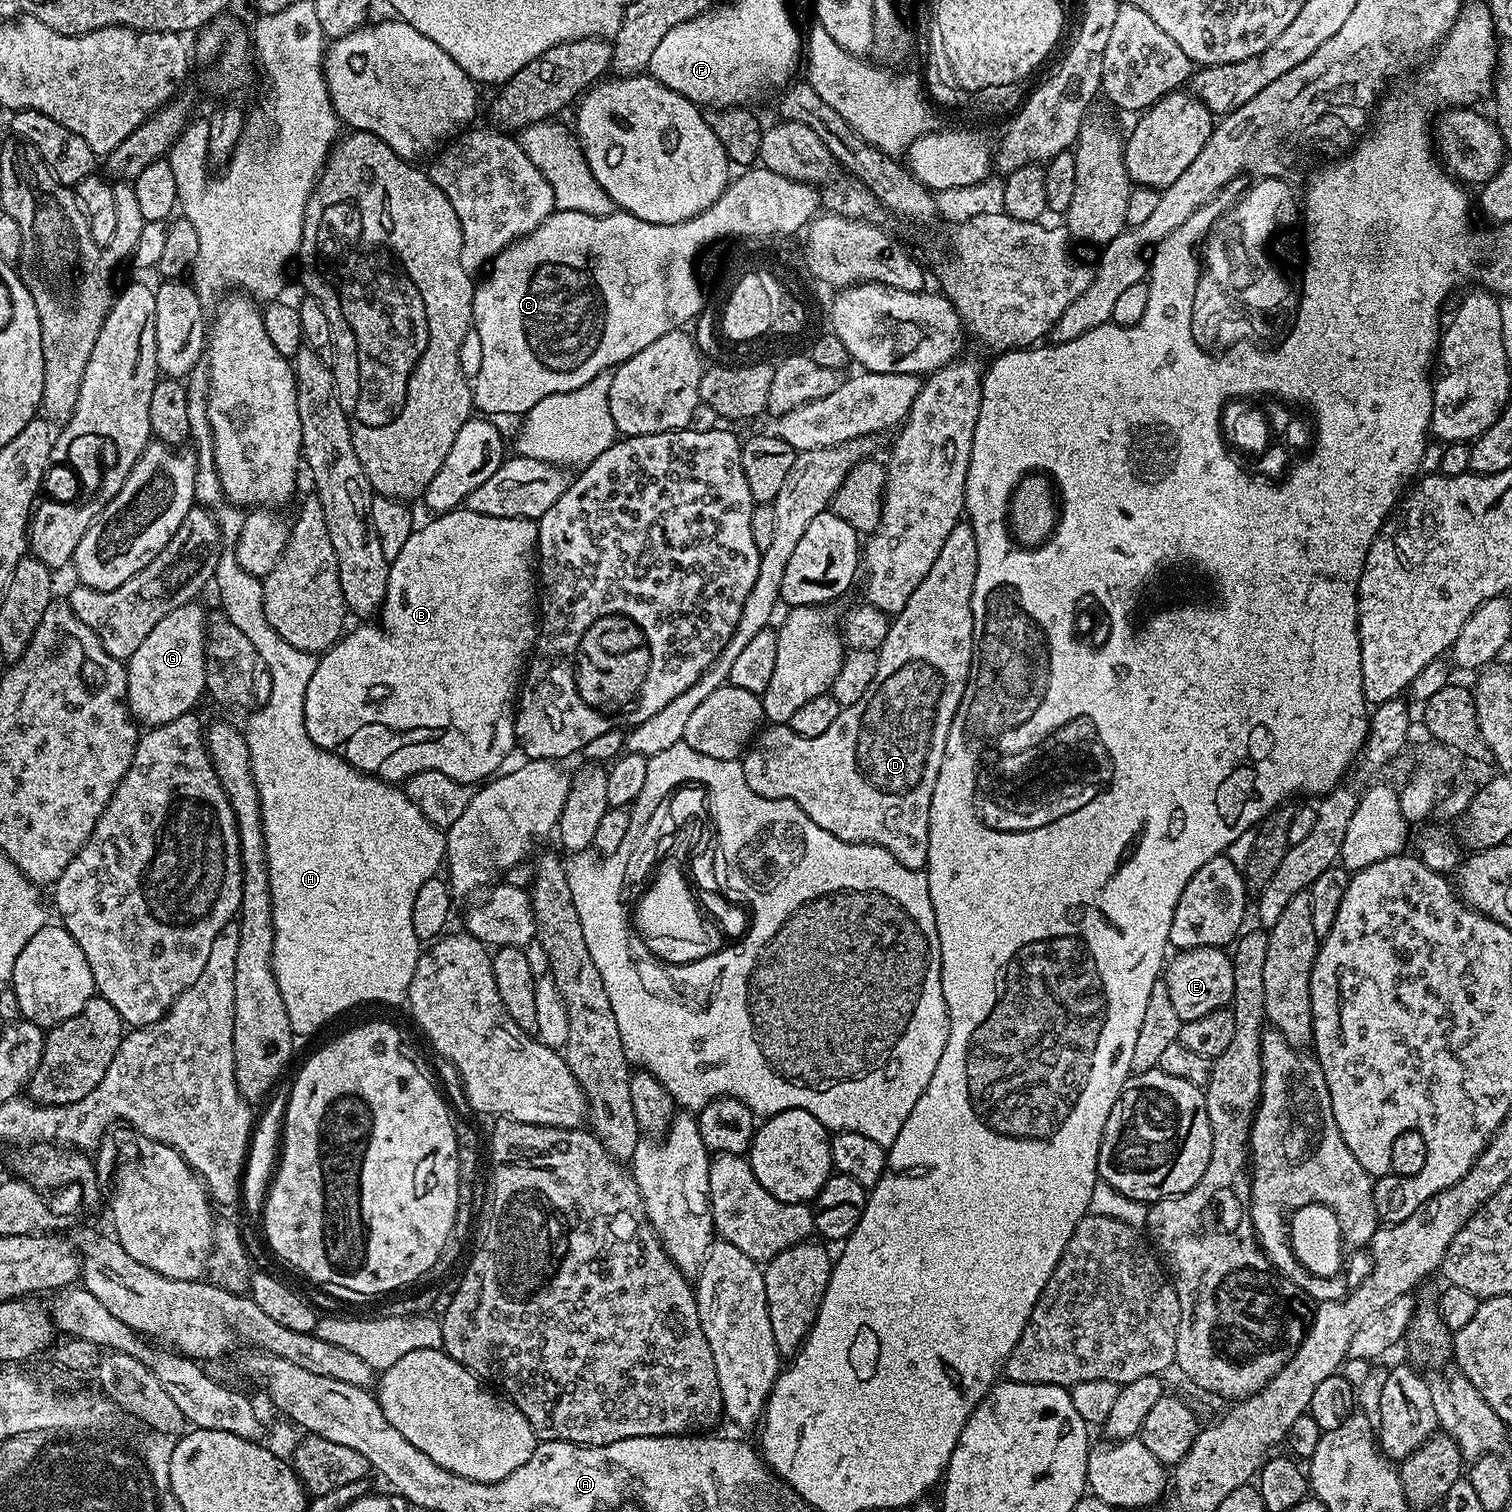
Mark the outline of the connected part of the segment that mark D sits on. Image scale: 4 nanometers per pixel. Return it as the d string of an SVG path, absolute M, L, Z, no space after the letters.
M961 522L954 526L954 530L950 530L950 535L946 537L946 542L942 545L938 558L934 558L934 566L930 566L930 574L926 574L926 578L922 580L918 590L914 590L914 594L910 594L910 602L906 602L906 606L902 606L902 610L895 613L894 619L889 623L886 638L878 650L880 658L878 674L874 678L874 682L870 682L870 690L866 690L866 694L862 694L862 698L858 698L858 702L854 702L852 708L841 708L838 718L830 725L830 730L818 734L818 738L802 738L787 724L765 727L751 741L750 747L742 756L744 777L750 790L754 790L754 794L765 796L771 800L793 800L811 820L818 822L818 826L822 826L822 830L830 830L830 834L834 834L834 838L842 838L851 844L877 844L890 854L894 854L894 858L898 858L898 862L902 862L902 866L917 870L923 869L928 863L930 802L934 794L934 786L938 782L938 770L942 770L948 731L956 717L956 708L964 697L964 686L968 683L968 675L972 673L974 655L972 591L974 590L974 578L977 574L978 550L974 542L974 530L971 524Z

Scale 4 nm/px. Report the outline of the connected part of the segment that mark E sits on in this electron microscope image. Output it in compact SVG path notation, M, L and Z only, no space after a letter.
M1189 948L1175 953L1176 957L1169 959L1162 983L1170 990L1170 1002L1174 1002L1174 1010L1178 1010L1178 1018L1183 1022L1202 1018L1219 1008L1229 1007L1234 994L1234 966L1231 955L1224 948Z

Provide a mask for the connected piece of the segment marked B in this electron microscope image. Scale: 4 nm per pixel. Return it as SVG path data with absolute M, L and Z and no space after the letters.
M461 506L453 511L437 515L432 518L429 524L417 527L410 534L410 538L406 538L406 546L402 546L402 551L398 553L398 558L394 558L388 565L388 585L386 586L386 594L384 595L384 603L380 605L378 613L378 621L380 624L372 624L376 622L360 622L352 633L349 631L347 635L336 641L333 648L328 649L317 659L316 669L310 678L310 686L306 686L306 702L304 703L304 725L308 731L308 737L317 744L322 750L332 752L335 756L340 756L349 764L353 764L359 772L367 772L368 775L377 777L385 782L404 782L409 776L425 772L426 770L438 770L442 774L446 774L450 778L454 778L463 784L475 785L477 782L484 782L489 779L497 771L496 767L511 754L512 748L517 747L516 742L516 722L514 719L514 705L518 700L518 689L522 684L522 677L526 672L526 665L529 663L530 657L534 651L536 637L538 635L538 545L540 542L540 529L537 521L523 520L522 518L490 518L482 514L474 514L466 506Z

